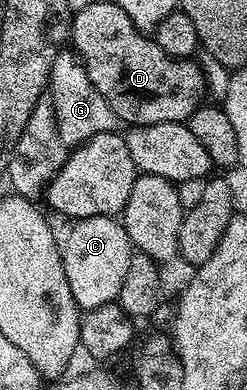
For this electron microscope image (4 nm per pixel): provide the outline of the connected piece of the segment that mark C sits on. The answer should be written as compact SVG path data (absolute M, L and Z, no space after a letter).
M114 216L76 220L65 241L61 243L62 265L71 293L78 306L85 311L114 302L120 293L131 265L133 248L127 230Z

